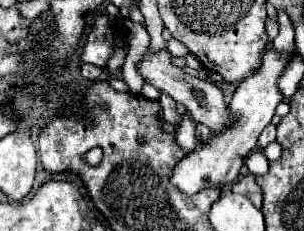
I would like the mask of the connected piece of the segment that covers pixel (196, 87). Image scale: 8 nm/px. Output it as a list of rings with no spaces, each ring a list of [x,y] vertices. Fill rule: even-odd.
[[[147,47],[145,57],[137,63],[137,67],[139,67],[139,75],[147,83],[151,83],[153,87],[157,87],[161,93],[171,95],[175,103],[185,105],[185,109],[189,111],[189,115],[191,115],[191,119],[195,123],[205,123],[211,131],[221,131],[225,125],[231,123],[231,117],[229,117],[229,111],[227,111],[227,105],[225,105],[221,89],[215,83],[211,83],[211,81],[193,77],[193,75],[185,73],[183,69],[175,67],[173,65],[173,55],[167,49],[163,49],[163,51],[151,51],[151,47]]]

